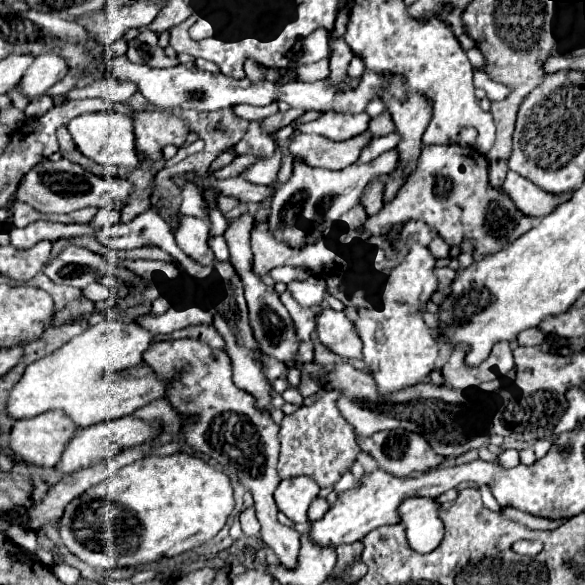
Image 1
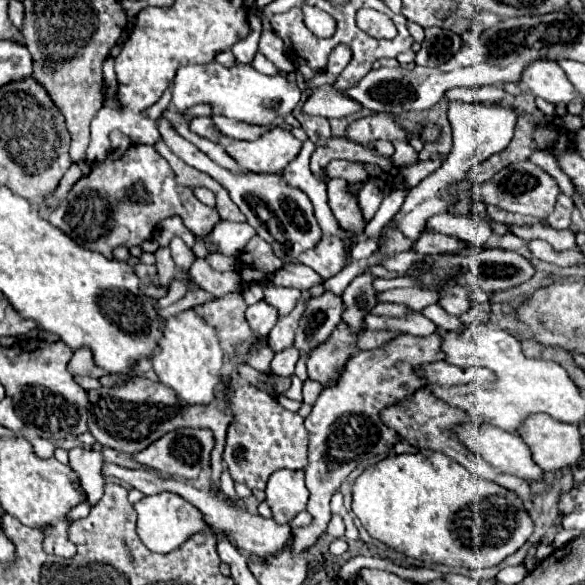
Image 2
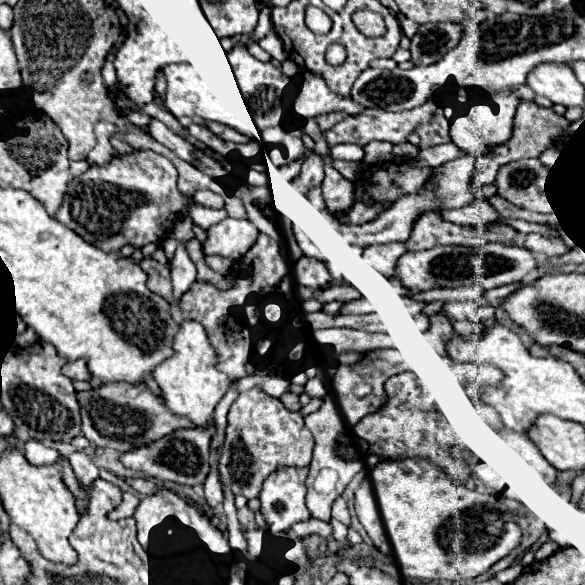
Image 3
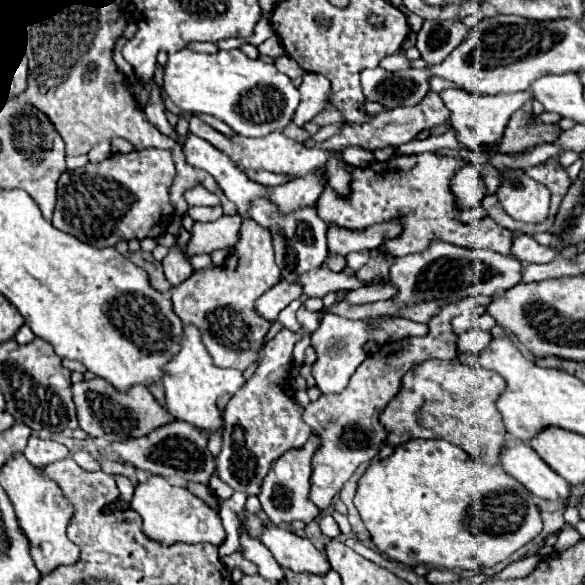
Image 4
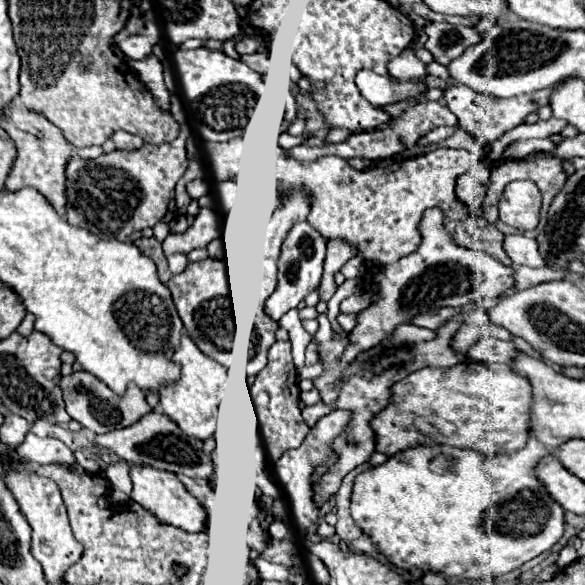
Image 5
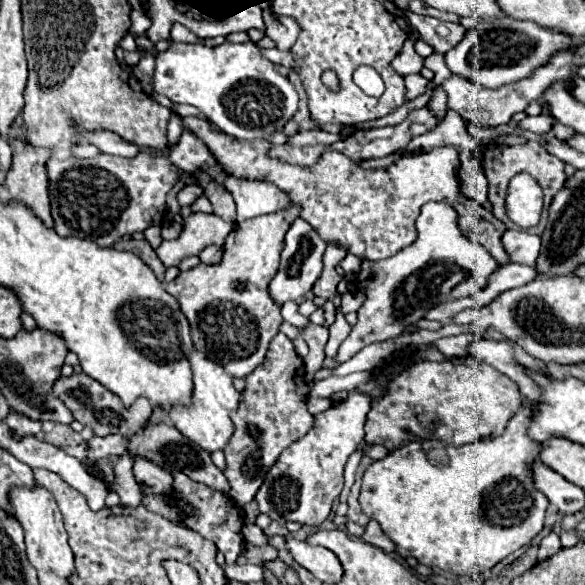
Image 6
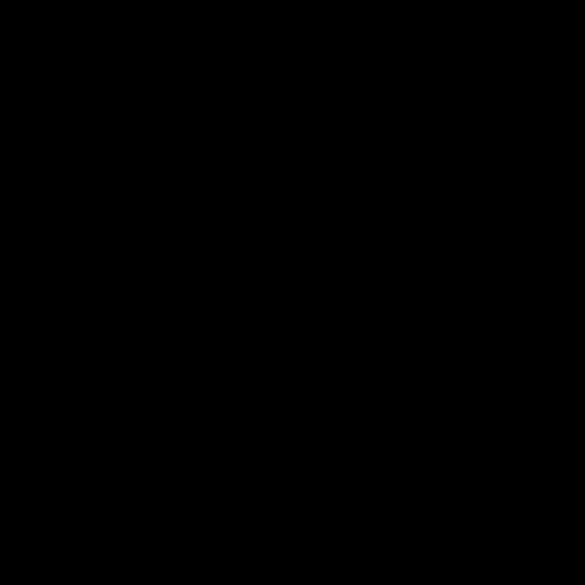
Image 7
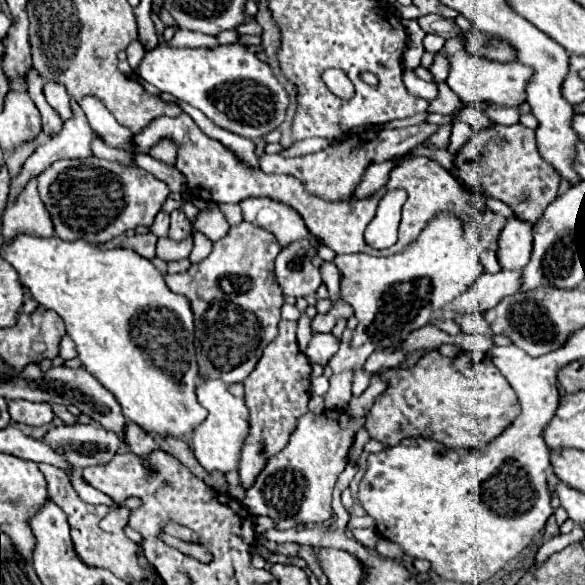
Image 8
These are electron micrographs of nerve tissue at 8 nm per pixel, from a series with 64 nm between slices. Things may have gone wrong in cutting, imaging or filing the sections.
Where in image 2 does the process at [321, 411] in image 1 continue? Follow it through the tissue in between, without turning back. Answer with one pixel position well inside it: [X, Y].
[264, 438]

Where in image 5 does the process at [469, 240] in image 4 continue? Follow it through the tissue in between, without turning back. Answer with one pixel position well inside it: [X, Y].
[380, 211]

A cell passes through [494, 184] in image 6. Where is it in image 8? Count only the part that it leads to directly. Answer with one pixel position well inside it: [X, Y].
[505, 159]

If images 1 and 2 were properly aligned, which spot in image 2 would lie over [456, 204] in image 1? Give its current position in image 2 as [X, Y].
[128, 204]

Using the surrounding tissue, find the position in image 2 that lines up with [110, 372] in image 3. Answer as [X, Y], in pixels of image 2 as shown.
[111, 368]

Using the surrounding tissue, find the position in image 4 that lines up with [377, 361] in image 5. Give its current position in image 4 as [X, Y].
[382, 356]

